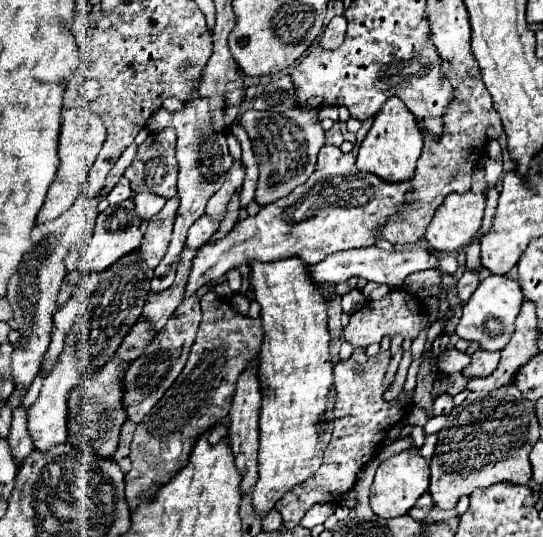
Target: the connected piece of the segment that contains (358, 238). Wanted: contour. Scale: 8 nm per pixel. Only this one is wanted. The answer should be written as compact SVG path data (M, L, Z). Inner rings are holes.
M324 145L310 179L296 187L288 197L260 209L256 217L244 219L224 239L204 243L192 263L186 295L196 293L204 283L226 275L236 265L250 261L276 261L284 257L300 257L310 265L324 261L330 253L346 249L372 247L378 239L378 229L388 217L406 209L406 195L412 183L384 183L372 173L356 169L356 157L342 153L334 145Z

